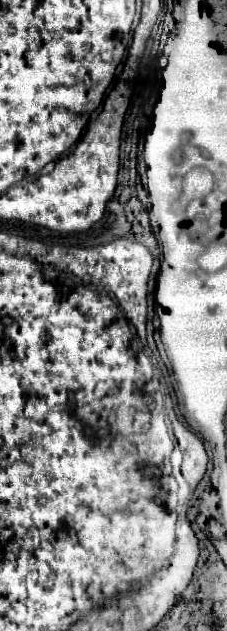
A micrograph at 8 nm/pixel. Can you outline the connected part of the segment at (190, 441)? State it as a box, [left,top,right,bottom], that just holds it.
[174,420,208,482]

